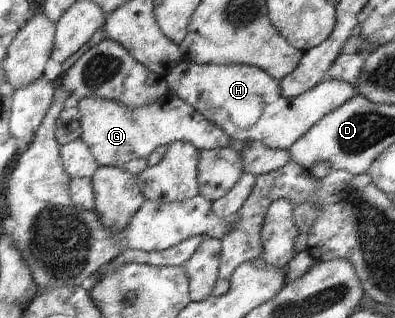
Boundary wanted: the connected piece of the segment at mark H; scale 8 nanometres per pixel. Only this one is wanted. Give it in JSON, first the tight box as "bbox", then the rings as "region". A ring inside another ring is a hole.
{"bbox":[165,60,354,150],"region":[[[181,60],[165,76],[168,95],[177,96],[197,110],[212,124],[219,126],[238,145],[262,144],[271,149],[288,150],[301,136],[304,136],[318,122],[333,110],[340,108],[345,102],[352,100],[354,88],[340,80],[324,80],[314,88],[296,96],[284,98],[280,90],[280,81],[266,74],[261,68],[230,64],[230,65],[203,65],[189,64]]]}

